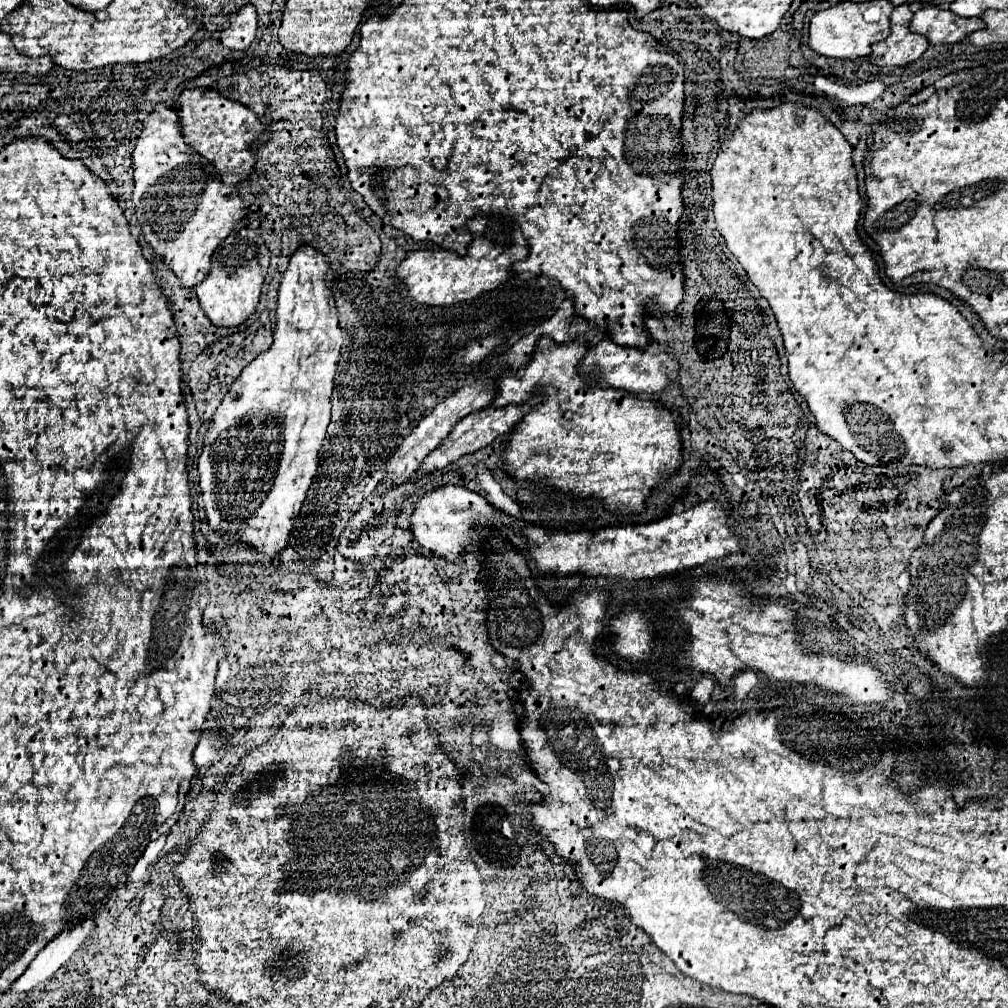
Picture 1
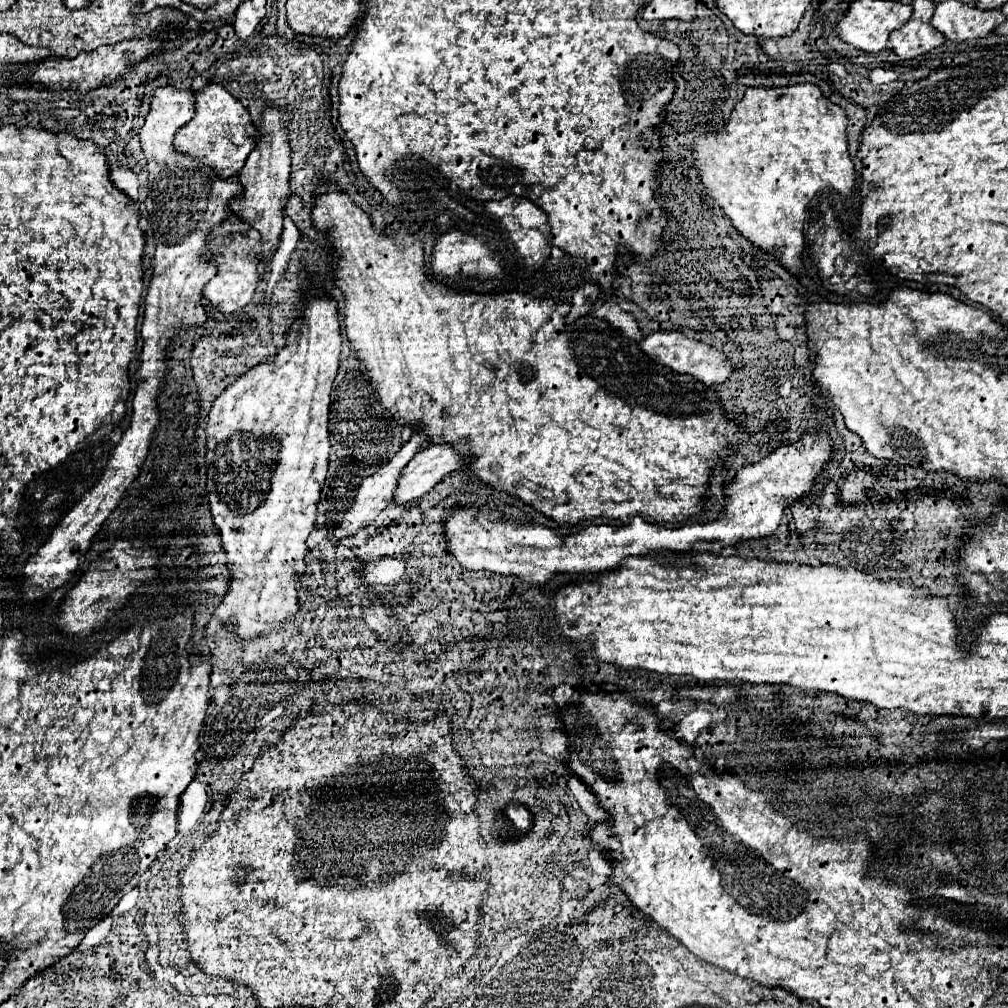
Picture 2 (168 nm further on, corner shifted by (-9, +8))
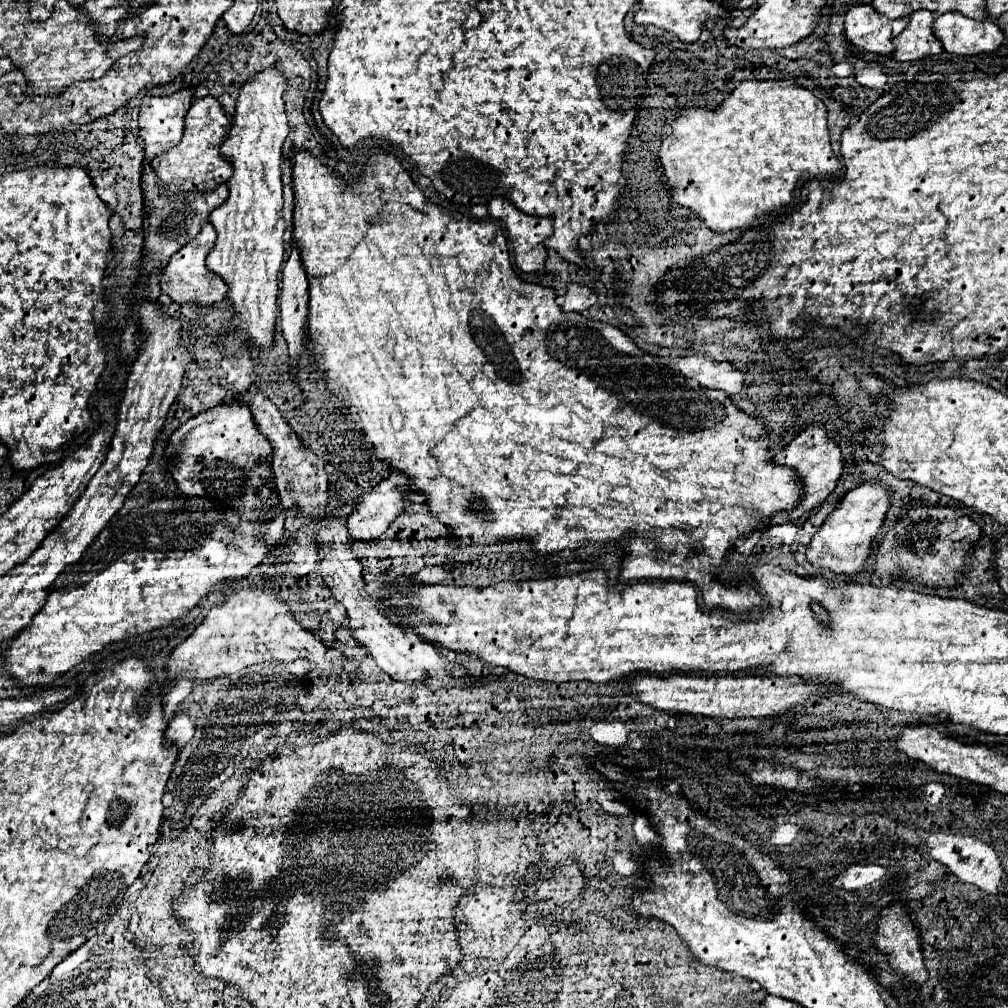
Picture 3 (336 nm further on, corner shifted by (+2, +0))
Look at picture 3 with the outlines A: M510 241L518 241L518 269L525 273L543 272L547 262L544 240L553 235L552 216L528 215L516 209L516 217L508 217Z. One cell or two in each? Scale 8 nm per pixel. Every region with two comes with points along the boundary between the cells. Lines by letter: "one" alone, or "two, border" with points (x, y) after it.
A: one

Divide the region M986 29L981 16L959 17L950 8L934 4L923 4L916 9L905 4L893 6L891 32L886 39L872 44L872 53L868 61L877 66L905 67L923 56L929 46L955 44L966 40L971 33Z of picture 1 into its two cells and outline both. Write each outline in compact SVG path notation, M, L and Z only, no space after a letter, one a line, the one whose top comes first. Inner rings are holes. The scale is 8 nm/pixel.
M931 3L914 9L909 28L927 37L930 46L941 46L963 42L971 33L986 29L986 23L981 16L959 17L948 7Z
M909 4L893 6L891 32L886 39L872 44L868 61L877 66L905 67L923 56L930 46L927 37L910 30L914 7Z

